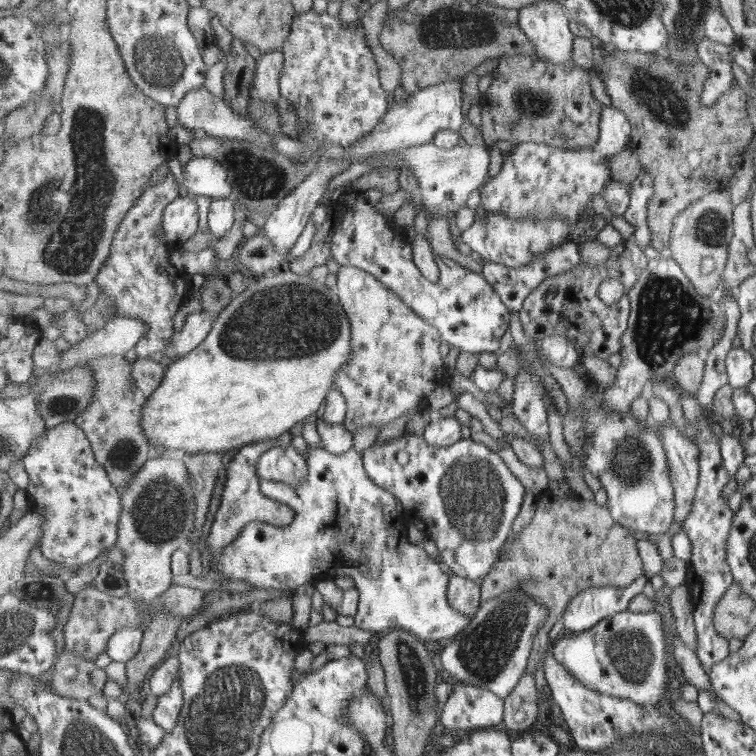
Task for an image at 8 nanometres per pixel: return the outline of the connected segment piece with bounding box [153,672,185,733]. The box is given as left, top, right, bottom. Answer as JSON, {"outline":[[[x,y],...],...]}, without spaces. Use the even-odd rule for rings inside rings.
{"outline":[[[181,672],[176,677],[174,687],[161,697],[154,710],[154,721],[163,727],[167,733],[171,733],[177,726],[181,711],[185,704],[182,687]]]}

